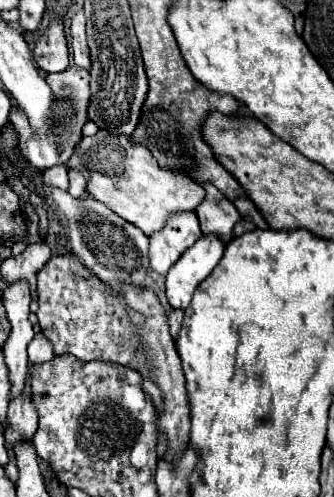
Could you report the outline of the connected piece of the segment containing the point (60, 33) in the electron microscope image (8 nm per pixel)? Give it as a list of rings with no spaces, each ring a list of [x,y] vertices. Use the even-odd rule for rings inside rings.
[[[63,17],[53,19],[47,31],[37,39],[35,49],[33,49],[33,59],[37,67],[45,73],[65,71],[65,67],[69,65],[69,47],[65,39]]]

